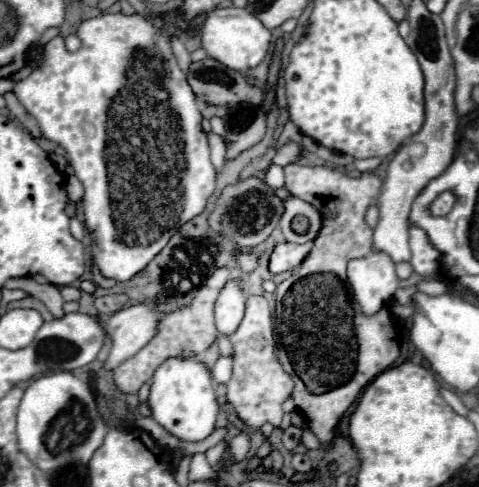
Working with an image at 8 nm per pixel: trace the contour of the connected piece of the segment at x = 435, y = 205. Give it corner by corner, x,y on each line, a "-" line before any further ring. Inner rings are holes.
442,193
442,195
438,195
434,201
432,201
432,205
430,205
430,213
432,215
446,215
450,209
452,209
452,205
454,205
454,195
452,193

